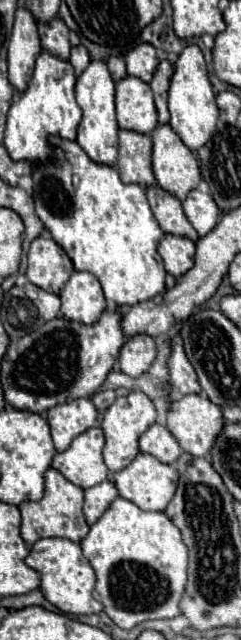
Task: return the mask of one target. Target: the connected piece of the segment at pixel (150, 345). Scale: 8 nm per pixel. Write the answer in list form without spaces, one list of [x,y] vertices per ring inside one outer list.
[[[134,335],[134,339],[128,339],[120,349],[120,369],[130,377],[138,377],[150,369],[156,351],[154,337]]]

